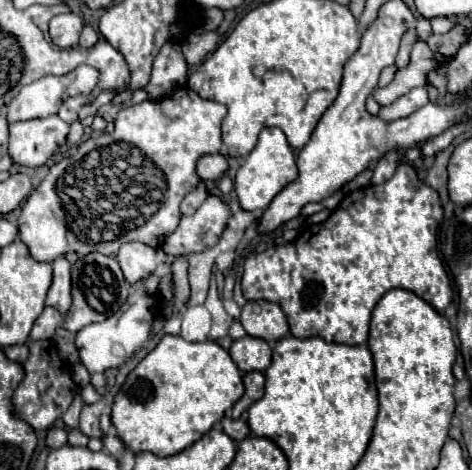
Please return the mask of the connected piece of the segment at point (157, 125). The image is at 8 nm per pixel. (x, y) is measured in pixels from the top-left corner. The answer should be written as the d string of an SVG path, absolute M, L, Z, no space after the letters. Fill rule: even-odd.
M189 87L177 89L163 101L143 101L139 105L123 107L115 117L113 133L83 141L71 157L55 163L21 207L17 229L21 241L29 247L31 257L35 261L51 263L67 251L79 255L91 251L115 255L127 241L141 241L149 247L159 247L161 239L171 235L179 225L181 199L201 181L195 173L197 159L221 151L221 119L225 113L225 105L201 99Z

